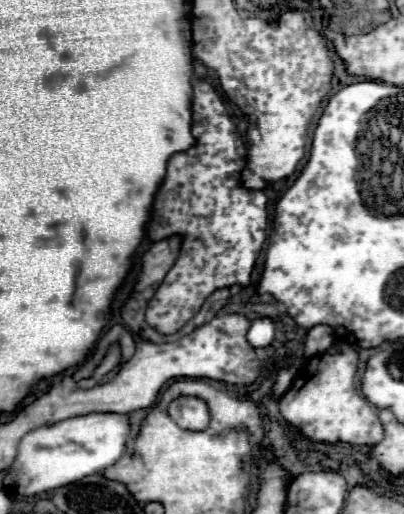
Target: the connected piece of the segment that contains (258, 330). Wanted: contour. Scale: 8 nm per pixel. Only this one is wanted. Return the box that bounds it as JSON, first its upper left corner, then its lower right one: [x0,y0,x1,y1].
[247,318,273,348]

